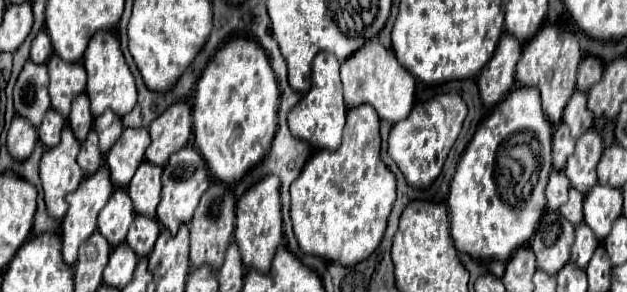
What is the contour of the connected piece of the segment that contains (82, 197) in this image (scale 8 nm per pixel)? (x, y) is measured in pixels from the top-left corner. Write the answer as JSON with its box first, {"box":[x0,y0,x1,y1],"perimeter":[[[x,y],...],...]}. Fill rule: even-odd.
{"box":[61,167,113,265],"perimeter":[[[101,167],[101,171],[85,177],[81,181],[81,187],[77,187],[77,191],[73,195],[69,195],[67,203],[69,203],[69,211],[63,219],[63,231],[61,231],[61,243],[63,243],[63,261],[67,265],[75,265],[77,263],[77,253],[83,241],[87,241],[93,231],[97,229],[97,213],[105,207],[105,203],[109,201],[113,193],[113,183],[109,179],[109,171],[107,167]]]}

